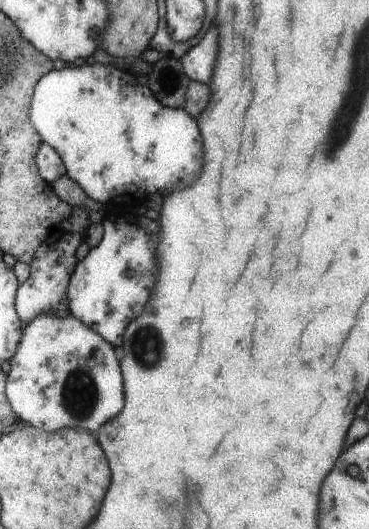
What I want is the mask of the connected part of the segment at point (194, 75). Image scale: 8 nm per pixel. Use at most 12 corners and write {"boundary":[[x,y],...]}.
{"boundary":[[218,27],[179,59],[184,73],[204,85],[216,61]]}

